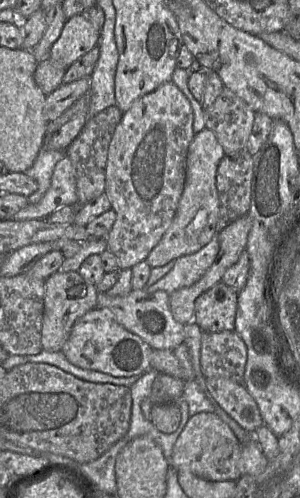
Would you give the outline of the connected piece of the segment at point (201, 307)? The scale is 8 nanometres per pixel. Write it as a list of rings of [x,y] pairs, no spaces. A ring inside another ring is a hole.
[[[219,281],[195,300],[193,322],[203,332],[233,331],[238,292]]]

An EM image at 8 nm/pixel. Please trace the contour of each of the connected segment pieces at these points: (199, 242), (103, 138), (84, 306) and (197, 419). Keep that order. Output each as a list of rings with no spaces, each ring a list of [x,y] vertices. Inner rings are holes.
[[[204,128],[195,134],[186,156],[186,177],[184,189],[178,203],[173,221],[145,261],[151,268],[164,266],[171,260],[193,254],[203,248],[217,236],[219,217],[219,195],[216,186],[216,174],[225,152],[215,134]]]
[[[115,105],[89,118],[77,138],[66,150],[66,156],[69,157],[75,169],[77,206],[84,205],[105,192],[109,144],[122,115],[122,111]]]
[[[53,273],[45,281],[44,309],[41,328],[42,350],[58,352],[67,341],[75,322],[99,303],[99,292],[95,285],[86,281],[79,273]]]
[[[200,412],[191,416],[178,437],[170,460],[168,463],[178,469],[189,470],[194,475],[210,481],[237,481],[241,472],[239,459],[241,455],[241,442],[238,440],[231,428],[214,412]]]

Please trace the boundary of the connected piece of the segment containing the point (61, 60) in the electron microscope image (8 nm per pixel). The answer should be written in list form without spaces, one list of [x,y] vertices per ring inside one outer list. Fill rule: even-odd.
[[[83,14],[66,20],[59,38],[52,45],[49,59],[65,70],[81,56],[89,52],[100,39],[98,31]]]

